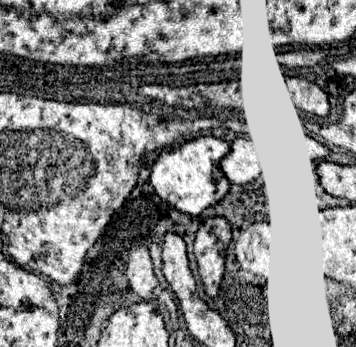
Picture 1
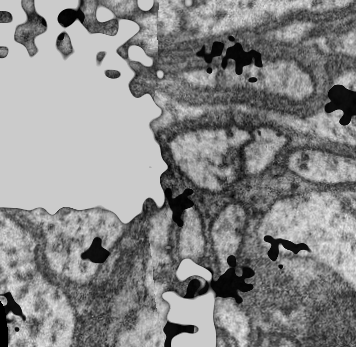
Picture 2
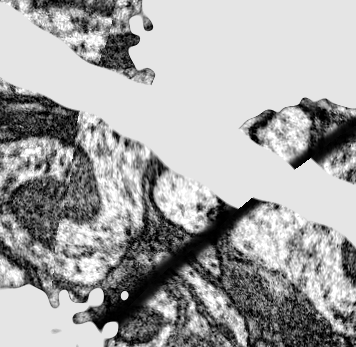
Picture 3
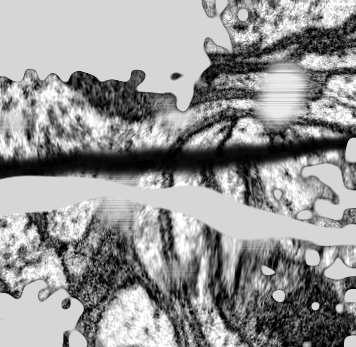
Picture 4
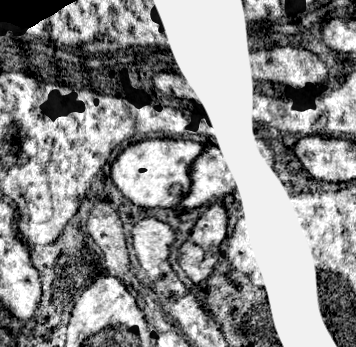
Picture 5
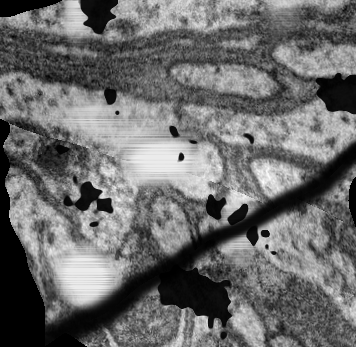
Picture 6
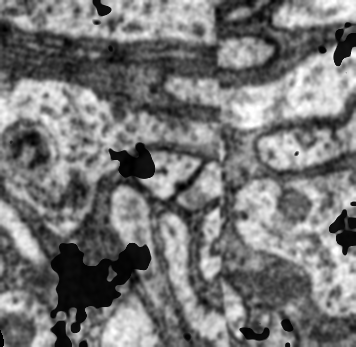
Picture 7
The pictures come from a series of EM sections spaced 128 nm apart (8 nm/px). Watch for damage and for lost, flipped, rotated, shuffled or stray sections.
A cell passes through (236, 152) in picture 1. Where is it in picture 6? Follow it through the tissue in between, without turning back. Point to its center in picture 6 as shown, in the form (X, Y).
(207, 168)

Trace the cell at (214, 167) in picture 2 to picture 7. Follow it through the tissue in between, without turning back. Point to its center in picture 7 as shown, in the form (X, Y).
(163, 173)

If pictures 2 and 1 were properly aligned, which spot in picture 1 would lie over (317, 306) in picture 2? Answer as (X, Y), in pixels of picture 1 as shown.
(340, 319)

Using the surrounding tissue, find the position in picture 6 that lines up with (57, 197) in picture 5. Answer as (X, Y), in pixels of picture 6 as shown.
(123, 210)

